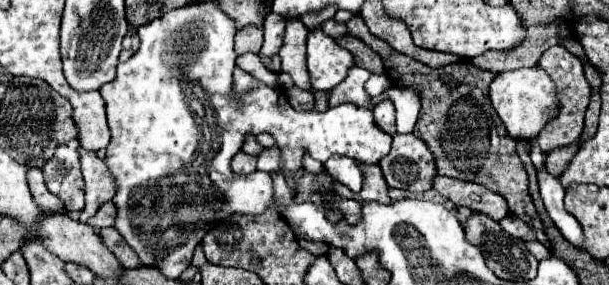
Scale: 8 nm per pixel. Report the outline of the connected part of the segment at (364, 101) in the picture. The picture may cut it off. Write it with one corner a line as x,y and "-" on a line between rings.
355,66
349,70
347,78
335,86
335,90
331,90
331,98
329,98
329,106
339,106
343,102
353,102
359,106
367,106
371,102
371,98
367,96
363,84
367,82
367,78
371,76
371,72

